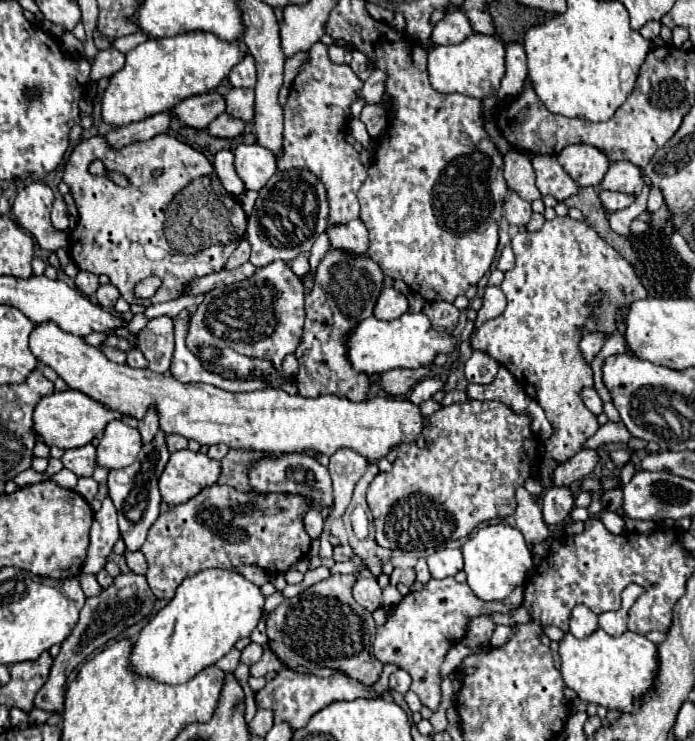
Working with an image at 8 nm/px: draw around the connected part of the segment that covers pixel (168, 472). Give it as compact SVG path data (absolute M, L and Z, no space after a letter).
M190 449L176 451L160 477L160 493L168 505L180 505L218 481L222 465L210 459L206 453L194 453Z

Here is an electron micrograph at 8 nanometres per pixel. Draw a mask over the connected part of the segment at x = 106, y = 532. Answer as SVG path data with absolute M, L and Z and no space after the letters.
M110 497L102 499L102 509L94 513L94 523L90 529L90 547L88 557L84 561L82 573L84 575L96 575L96 571L104 569L104 563L108 555L112 553L114 543L118 541L120 531L116 523L116 509Z

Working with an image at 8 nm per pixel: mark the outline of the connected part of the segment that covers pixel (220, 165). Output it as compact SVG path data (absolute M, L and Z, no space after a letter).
M218 151L214 157L214 167L216 173L224 185L224 189L232 195L232 197L240 197L244 193L244 183L238 177L236 169L234 169L234 155L232 151Z

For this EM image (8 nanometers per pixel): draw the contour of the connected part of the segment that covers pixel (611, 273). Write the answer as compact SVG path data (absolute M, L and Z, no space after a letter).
M566 215L566 217L554 217L552 221L546 221L544 227L542 227L540 231L536 231L536 233L526 233L526 231L524 231L524 233L514 235L514 237L512 237L512 251L514 251L514 255L516 255L516 267L514 267L512 271L506 271L504 281L502 281L502 285L500 285L500 289L504 291L504 295L506 295L506 299L508 299L508 307L506 307L506 311L504 311L500 317L490 319L490 321L486 321L484 325L476 327L474 333L472 333L472 337L470 337L470 345L472 345L474 351L484 351L484 353L488 353L492 359L496 359L500 365L504 365L504 367L516 377L516 381L518 381L520 387L526 391L526 395L532 397L532 399L544 409L548 421L556 427L556 435L552 435L552 439L548 439L548 441L544 443L544 455L546 455L546 457L552 457L552 459L556 459L556 461L566 461L566 459L574 457L576 453L580 453L580 451L582 451L582 445L594 435L594 413L590 413L590 411L586 409L586 405L584 405L584 401L582 401L582 397L580 397L580 393L582 393L584 387L594 387L594 377L592 377L592 367L590 367L590 363L584 359L584 355L582 355L582 351L580 351L580 341L582 341L582 337L586 337L586 335L590 335L590 333L602 333L606 339L608 339L614 331L620 331L620 333L624 335L626 315L628 315L628 311L630 311L630 303L634 303L634 301L638 301L638 299L648 299L648 291L646 291L646 287L642 285L640 277L636 275L634 267L632 267L612 245L608 245L586 221L576 221L576 219L568 217L568 215Z

